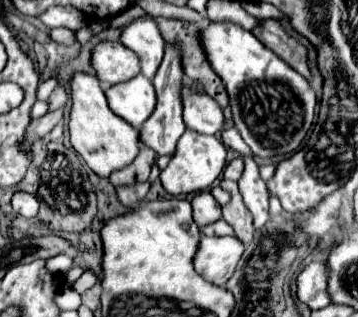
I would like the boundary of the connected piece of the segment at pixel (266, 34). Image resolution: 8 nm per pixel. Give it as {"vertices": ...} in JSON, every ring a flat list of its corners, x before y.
{"vertices":[[265,19,257,29,253,29,253,35,271,51,275,51,285,63,289,63,297,73,301,73,305,79,311,81,311,69,307,59,307,47,293,39,279,21]]}

